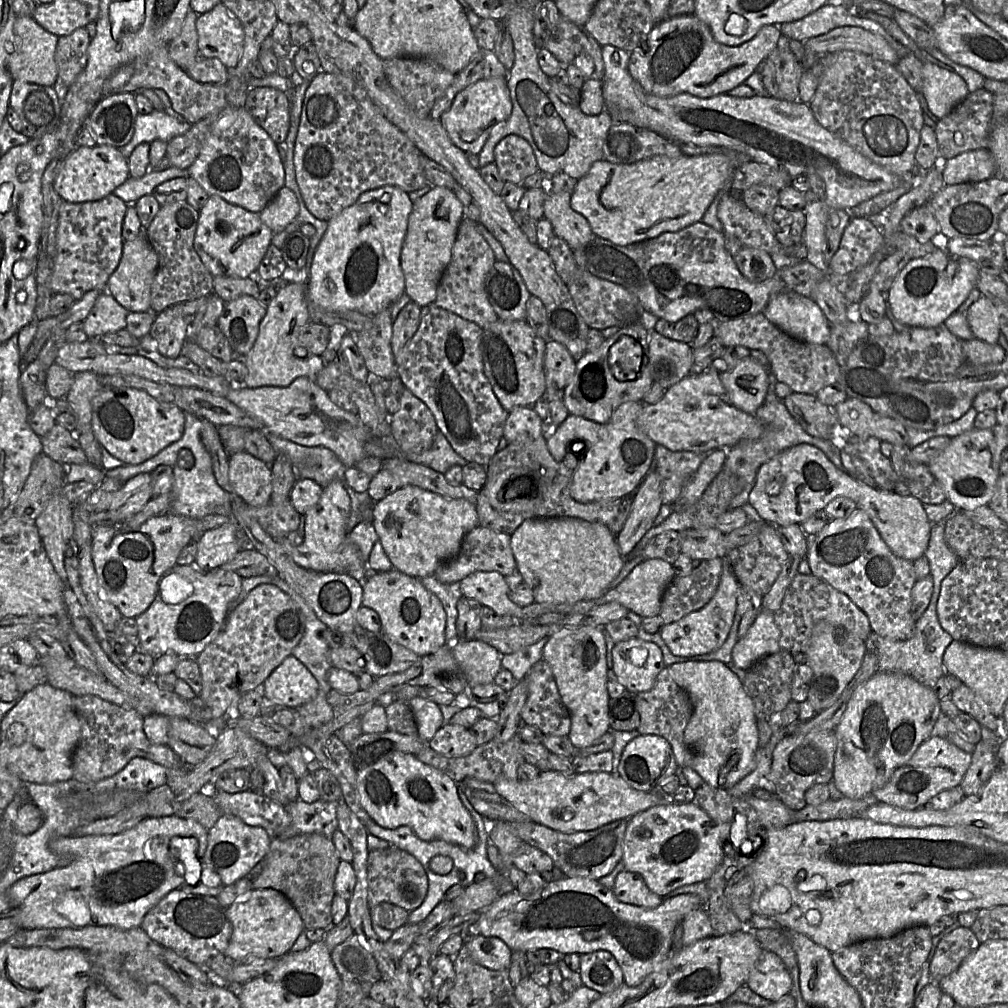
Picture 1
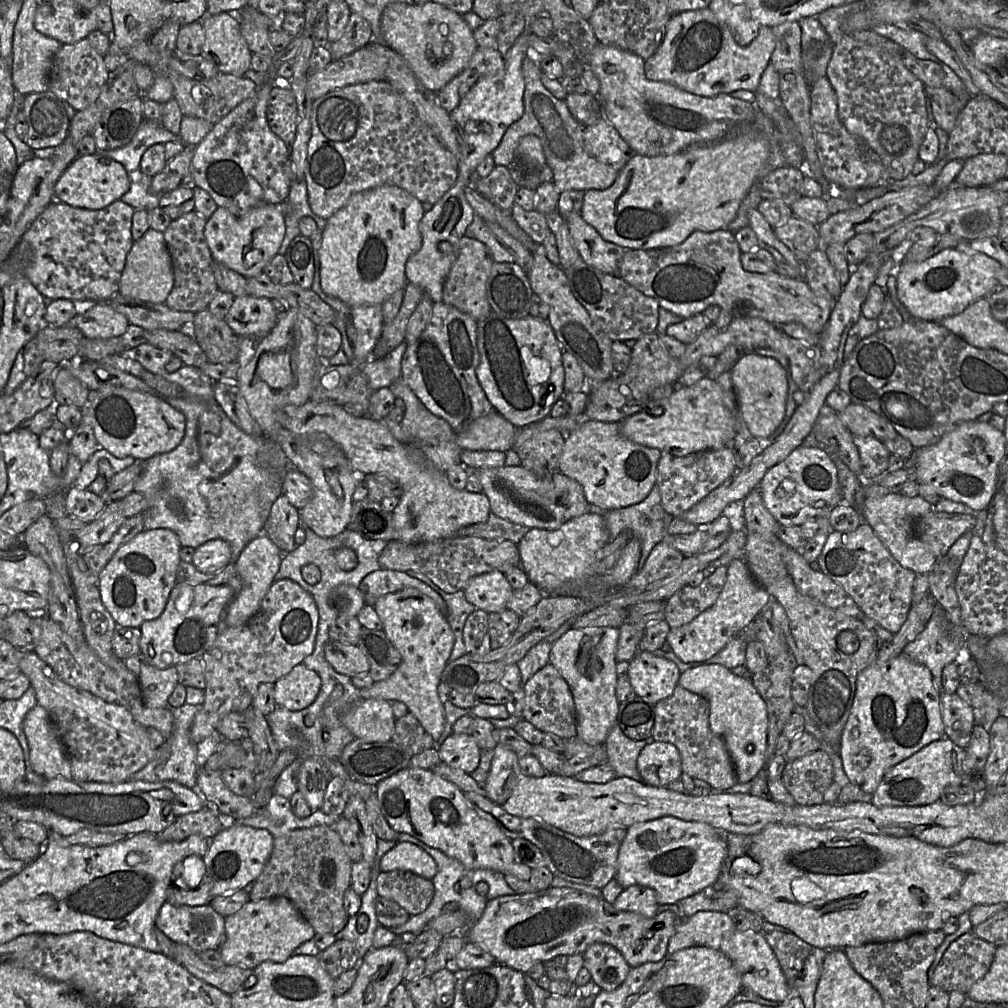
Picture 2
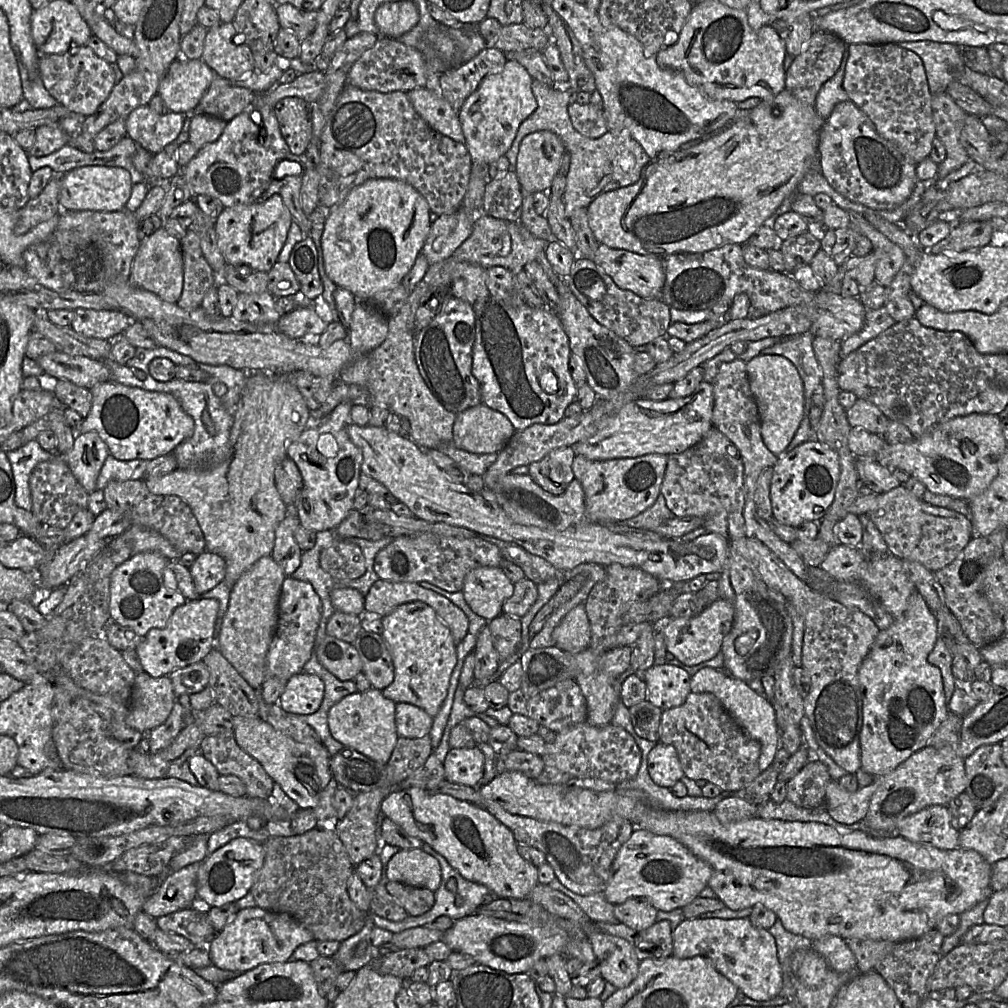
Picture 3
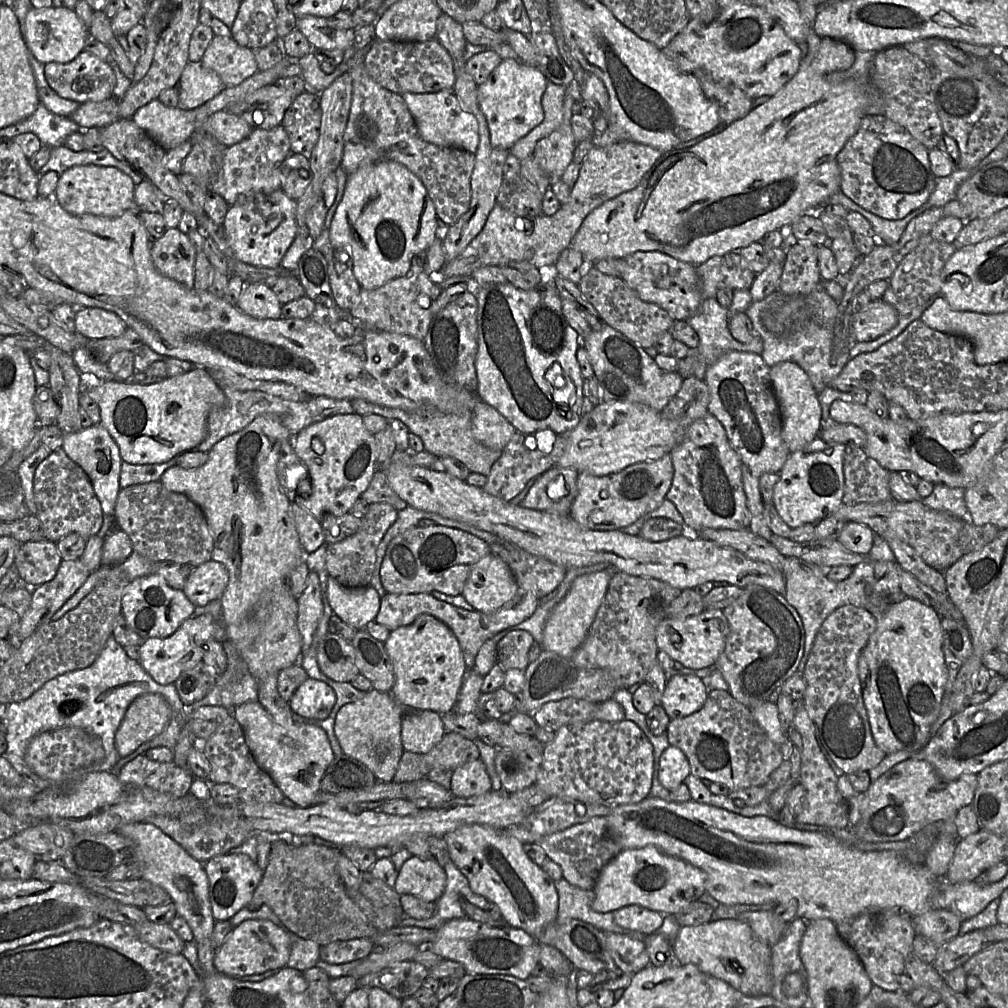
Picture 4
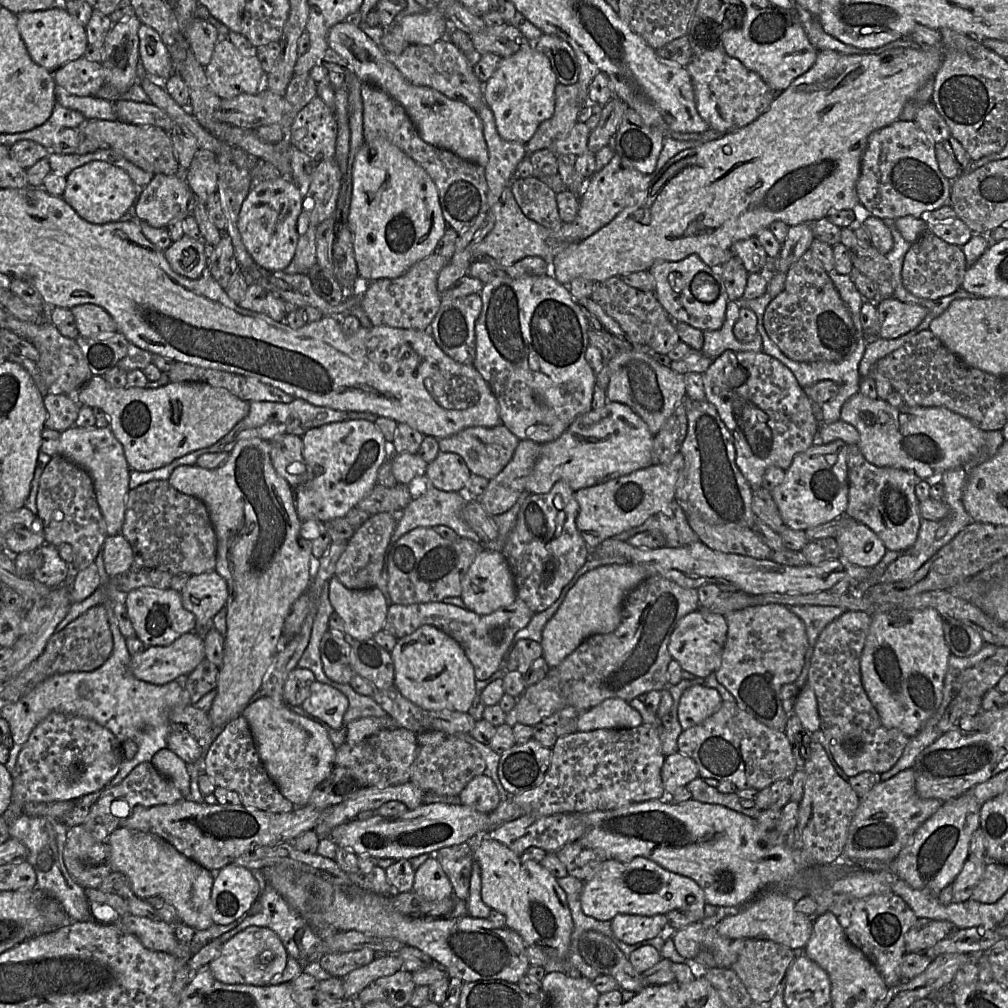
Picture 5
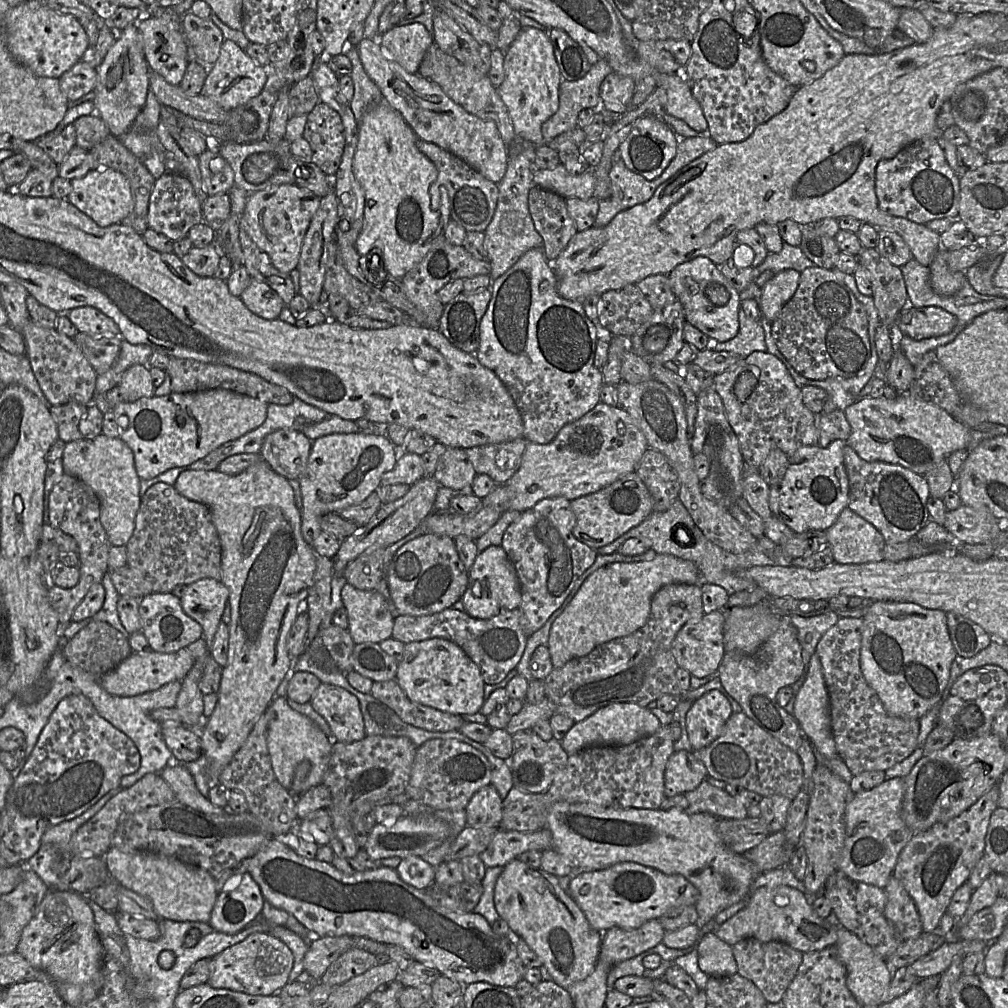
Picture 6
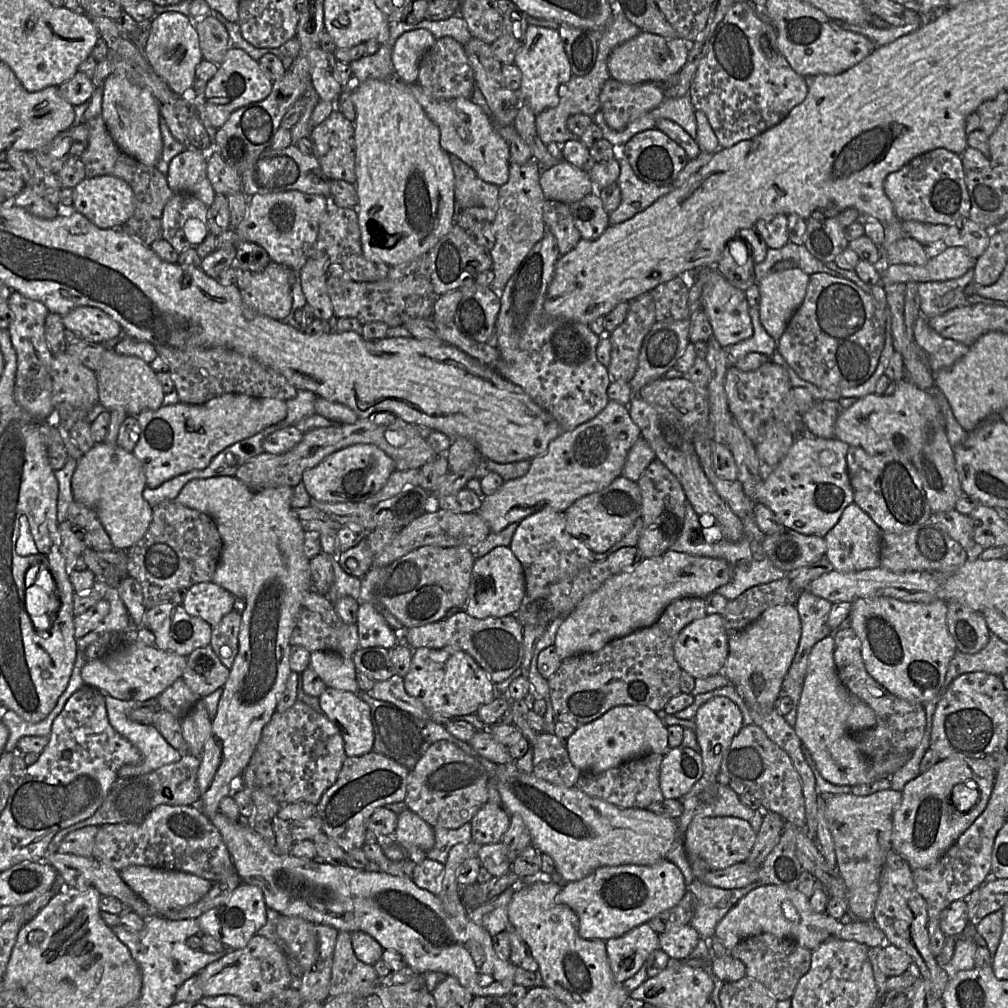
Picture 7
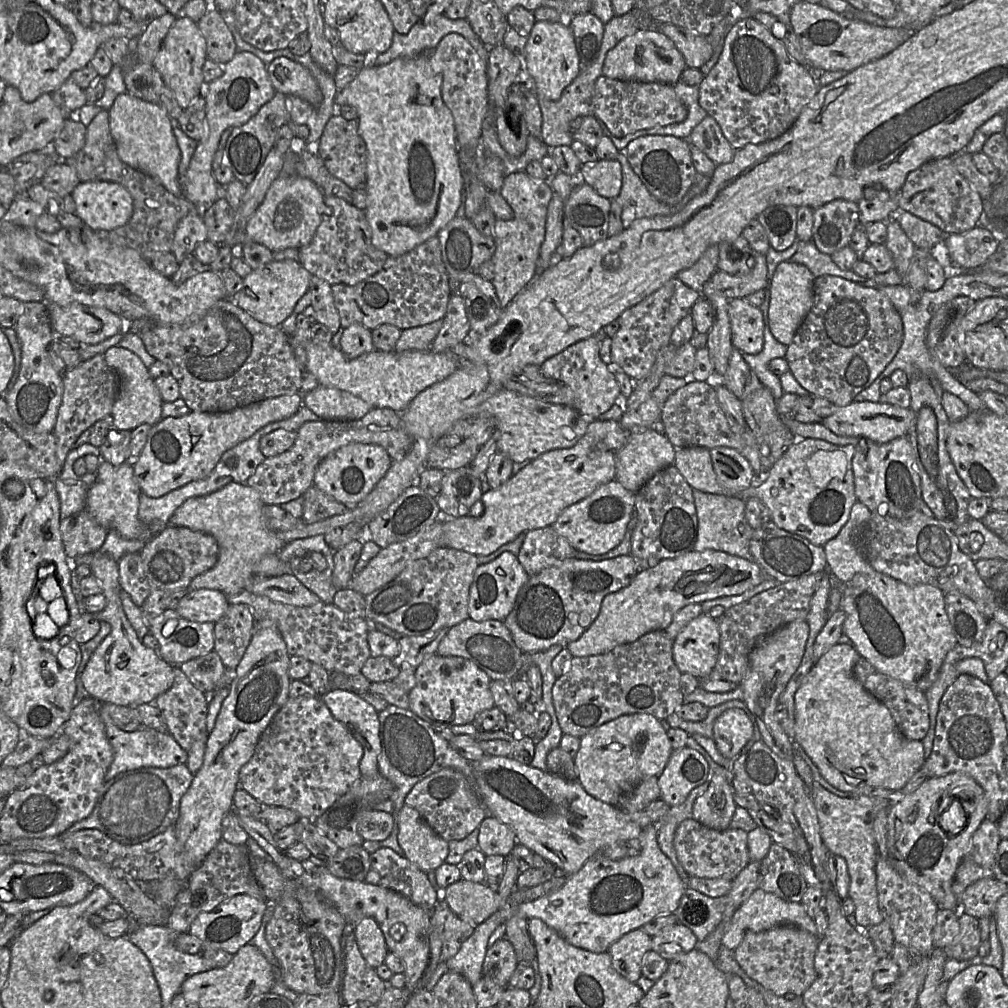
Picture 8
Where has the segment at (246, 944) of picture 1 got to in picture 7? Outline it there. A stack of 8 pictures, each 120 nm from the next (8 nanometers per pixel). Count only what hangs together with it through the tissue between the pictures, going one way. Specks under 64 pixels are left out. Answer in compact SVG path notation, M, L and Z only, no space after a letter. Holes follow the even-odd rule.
M258 934L244 948L228 951L198 974L204 996L233 995L252 1006L290 987L293 979L286 953L275 942Z

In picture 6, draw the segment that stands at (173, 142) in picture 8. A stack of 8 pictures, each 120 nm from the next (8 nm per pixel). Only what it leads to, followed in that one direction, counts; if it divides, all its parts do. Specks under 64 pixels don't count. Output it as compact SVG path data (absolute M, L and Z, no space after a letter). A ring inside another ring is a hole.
M132 23L115 33L115 43L97 68L96 97L93 102L96 114L106 123L110 134L119 138L126 134L143 109L149 91L149 66L144 55L143 37L139 23Z

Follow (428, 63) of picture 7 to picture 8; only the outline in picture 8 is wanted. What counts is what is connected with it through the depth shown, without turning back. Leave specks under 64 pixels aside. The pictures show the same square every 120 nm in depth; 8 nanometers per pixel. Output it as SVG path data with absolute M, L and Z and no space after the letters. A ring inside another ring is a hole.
M449 33L429 52L429 62L433 71L442 76L442 99L453 114L458 146L462 150L475 151L489 109L488 61L482 59L462 35Z

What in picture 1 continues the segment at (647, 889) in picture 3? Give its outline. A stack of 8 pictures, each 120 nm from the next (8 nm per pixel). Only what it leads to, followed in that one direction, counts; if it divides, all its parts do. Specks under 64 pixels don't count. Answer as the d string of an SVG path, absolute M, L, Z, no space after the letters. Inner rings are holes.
M670 801L628 819L622 861L624 870L639 873L649 889L663 897L679 887L707 881L724 855L732 854L745 840L745 816L736 813L731 822L717 822L695 802Z

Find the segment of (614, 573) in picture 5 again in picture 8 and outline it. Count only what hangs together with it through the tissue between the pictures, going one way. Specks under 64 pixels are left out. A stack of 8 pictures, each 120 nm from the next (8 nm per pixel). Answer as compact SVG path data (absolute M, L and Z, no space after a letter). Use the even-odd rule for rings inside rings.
M711 549L661 560L656 566L637 572L628 586L606 595L593 623L565 648L574 657L604 654L646 633L667 628L675 614L686 605L742 594L759 585L764 577L763 570L755 562Z

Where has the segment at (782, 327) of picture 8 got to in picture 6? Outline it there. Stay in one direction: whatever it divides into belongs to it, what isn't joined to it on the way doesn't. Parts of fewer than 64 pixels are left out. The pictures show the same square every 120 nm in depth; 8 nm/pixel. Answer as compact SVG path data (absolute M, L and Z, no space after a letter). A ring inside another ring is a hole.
M786 269L774 275L760 288L760 310L762 316L770 323L776 318L782 307L795 294L800 279L800 272Z

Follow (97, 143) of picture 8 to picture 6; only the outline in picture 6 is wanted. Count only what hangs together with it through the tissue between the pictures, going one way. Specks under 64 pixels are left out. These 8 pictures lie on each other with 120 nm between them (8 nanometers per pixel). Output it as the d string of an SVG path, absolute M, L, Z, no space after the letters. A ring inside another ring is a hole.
M111 134L89 153L92 169L112 168L129 180L134 197L134 210L121 224L133 228L142 236L148 229L148 204L156 179L133 153Z

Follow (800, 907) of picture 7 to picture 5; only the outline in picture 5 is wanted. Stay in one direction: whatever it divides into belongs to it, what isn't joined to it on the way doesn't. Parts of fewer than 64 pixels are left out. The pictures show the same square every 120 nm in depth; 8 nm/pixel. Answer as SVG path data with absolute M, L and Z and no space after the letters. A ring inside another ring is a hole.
M758 892L753 904L737 915L729 916L716 924L722 937L737 939L764 939L802 952L812 934L813 921L796 911L795 901L779 892Z

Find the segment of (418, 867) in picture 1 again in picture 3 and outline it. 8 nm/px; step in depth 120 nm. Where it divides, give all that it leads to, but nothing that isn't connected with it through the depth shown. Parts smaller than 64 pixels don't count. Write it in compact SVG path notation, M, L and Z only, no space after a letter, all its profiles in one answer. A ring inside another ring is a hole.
M388 881L386 889L410 916L421 916L431 910L435 892L395 881Z

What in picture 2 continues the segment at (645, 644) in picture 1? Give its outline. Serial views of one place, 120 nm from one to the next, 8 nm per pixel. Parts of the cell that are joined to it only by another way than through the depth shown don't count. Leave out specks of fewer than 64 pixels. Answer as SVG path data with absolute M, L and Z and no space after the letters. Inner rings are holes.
M639 650L635 657L627 663L626 673L635 694L653 704L672 695L681 675L677 665L670 659L659 657L654 652L646 650Z

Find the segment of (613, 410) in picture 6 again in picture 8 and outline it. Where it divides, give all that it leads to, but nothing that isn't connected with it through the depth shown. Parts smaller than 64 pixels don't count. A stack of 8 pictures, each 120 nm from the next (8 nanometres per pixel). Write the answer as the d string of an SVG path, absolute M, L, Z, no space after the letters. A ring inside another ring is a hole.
M591 421L584 436L573 447L541 454L499 488L483 493L484 511L481 516L455 518L442 514L445 520L442 525L443 547L487 556L522 533L553 525L565 508L615 479L616 458L630 433L619 421Z

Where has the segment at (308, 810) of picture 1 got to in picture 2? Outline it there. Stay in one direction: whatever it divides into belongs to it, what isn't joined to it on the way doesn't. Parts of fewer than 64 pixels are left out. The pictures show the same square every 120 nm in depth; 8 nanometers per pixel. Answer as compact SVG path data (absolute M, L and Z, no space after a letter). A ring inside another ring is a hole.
M273 793L270 802L261 811L247 818L236 819L235 823L266 829L276 838L297 829L315 826L333 827L336 821L337 818L325 814L321 809L312 811L306 818L299 818L294 814L287 798Z

